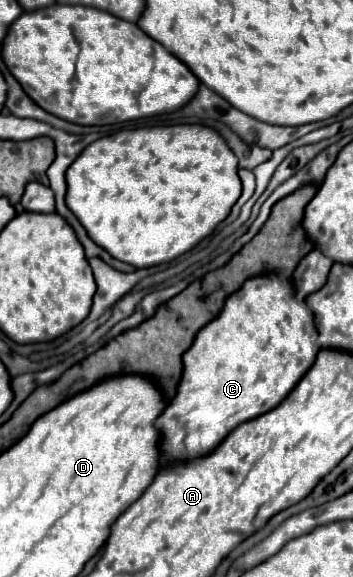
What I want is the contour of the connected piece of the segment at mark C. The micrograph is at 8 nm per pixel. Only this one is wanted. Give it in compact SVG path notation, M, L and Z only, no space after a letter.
M275 273L247 279L241 289L227 297L221 313L197 333L191 349L183 355L183 379L179 391L157 419L157 425L163 431L161 465L175 459L207 455L237 425L277 407L315 363L319 349L315 315L305 305L305 299L297 295L293 281Z

